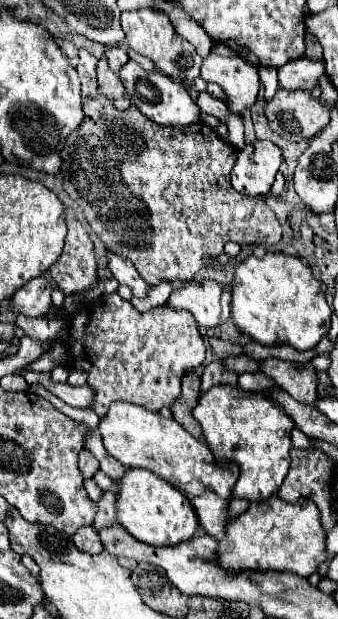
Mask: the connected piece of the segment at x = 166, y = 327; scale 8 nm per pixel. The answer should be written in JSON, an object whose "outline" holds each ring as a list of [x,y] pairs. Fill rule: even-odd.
{"outline":[[[117,292],[105,296],[99,302],[83,304],[71,320],[71,334],[63,334],[61,342],[71,350],[73,360],[69,366],[89,372],[89,386],[95,390],[93,410],[99,416],[105,416],[107,408],[115,400],[127,400],[133,404],[143,404],[145,408],[159,412],[163,406],[171,406],[173,400],[181,394],[181,378],[187,370],[197,368],[205,360],[205,344],[199,332],[199,324],[187,310],[171,310],[167,306],[157,306],[149,312],[137,312],[131,302],[123,300]]]}

